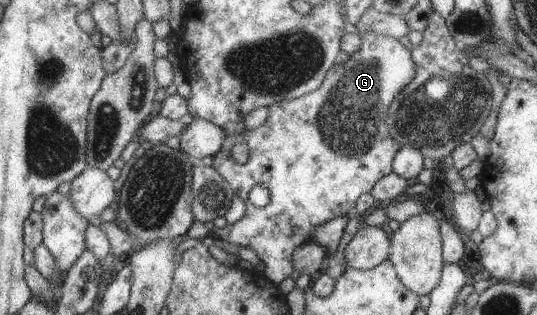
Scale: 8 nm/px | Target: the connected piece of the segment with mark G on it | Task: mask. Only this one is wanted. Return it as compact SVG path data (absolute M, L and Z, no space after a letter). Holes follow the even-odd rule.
M363 33L360 35L361 45L360 48L351 53L349 58L342 64L333 64L327 73L324 75L324 80L321 82L321 85L307 93L289 101L281 101L275 103L268 107L268 116L266 120L258 127L252 128L250 130L245 130L243 133L227 134L219 151L212 155L212 166L219 172L219 175L223 177L225 181L231 186L231 189L234 191L234 195L242 198L243 203L245 204L244 215L238 221L225 224L223 228L214 228L211 230L211 237L219 239L222 243L236 245L239 247L249 247L254 251L257 257L263 262L265 267L262 274L269 280L271 283L278 285L280 281L289 277L292 270L291 265L291 253L293 249L302 243L307 243L311 240L311 229L315 229L315 225L323 225L325 221L331 221L335 217L341 215L352 215L354 210L355 202L361 194L369 194L373 184L376 181L379 181L383 176L386 176L388 173L392 172L392 161L393 156L397 153L397 150L400 148L400 145L389 135L387 131L387 123L385 123L385 115L387 115L387 109L389 109L389 104L395 95L415 77L415 64L410 56L410 51L407 50L398 39L393 39L392 37L383 37L383 35L375 35L375 33ZM235 143L245 143L247 149L249 149L249 157L247 157L247 163L243 165L237 165L231 157L229 157L229 149L235 145ZM255 185L263 185L269 194L268 203L263 206L255 206L249 202L247 199L247 193Z

